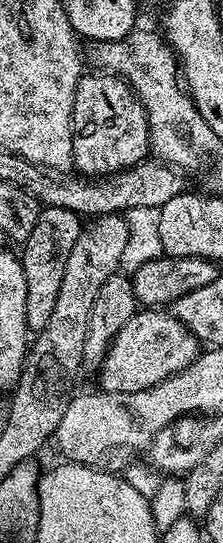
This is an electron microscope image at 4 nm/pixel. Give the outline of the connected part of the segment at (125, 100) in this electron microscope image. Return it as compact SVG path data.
M106 70L94 71L80 76L73 94L71 115L73 168L88 178L111 176L132 168L149 156L147 111L141 106L138 96L123 77Z

